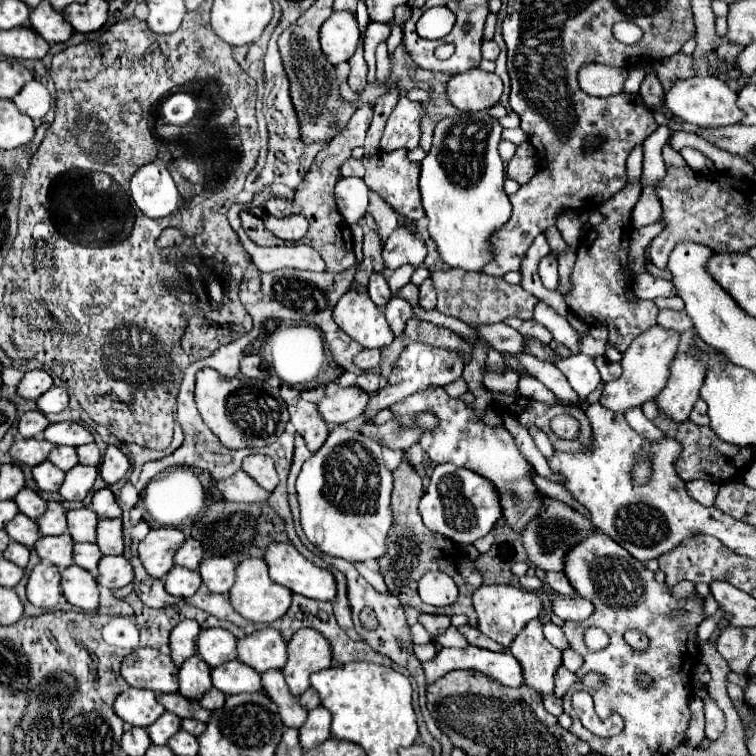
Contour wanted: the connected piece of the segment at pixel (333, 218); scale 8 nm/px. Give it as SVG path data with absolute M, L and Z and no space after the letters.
M362 104L354 112L354 116L350 118L346 128L338 136L332 138L332 144L328 144L328 148L324 152L320 152L320 156L316 156L316 160L312 164L312 170L304 176L304 180L296 188L296 196L292 200L294 202L294 212L310 214L312 224L310 224L308 234L302 238L302 242L320 252L320 256L326 262L328 272L344 272L344 270L352 268L352 264L356 264L356 256L352 258L354 246L352 246L350 226L340 216L340 212L336 208L336 202L334 202L334 184L340 180L340 170L338 168L350 158L352 148L364 144L364 136L366 136L366 130L370 126L370 120L372 120L372 108L368 104Z

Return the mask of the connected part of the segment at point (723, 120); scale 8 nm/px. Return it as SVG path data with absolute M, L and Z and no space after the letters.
M692 76L686 80L676 78L674 84L666 90L666 100L668 110L674 116L680 116L696 126L710 126L710 128L730 126L740 122L740 118L744 116L742 110L736 108L736 92L716 76Z

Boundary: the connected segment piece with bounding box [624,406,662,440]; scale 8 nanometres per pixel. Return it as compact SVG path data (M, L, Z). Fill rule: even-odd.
M634 406L634 408L628 408L628 412L624 414L626 422L630 424L630 428L634 428L640 436L644 436L646 440L660 440L662 438L662 432L642 414L642 408L640 406Z

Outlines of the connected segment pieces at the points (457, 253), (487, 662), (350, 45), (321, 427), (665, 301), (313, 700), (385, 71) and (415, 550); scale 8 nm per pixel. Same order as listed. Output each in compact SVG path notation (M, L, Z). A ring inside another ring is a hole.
M460 112L452 118L442 118L434 128L434 142L426 158L422 160L420 172L420 194L428 218L428 232L438 244L440 258L452 266L466 272L480 272L488 260L492 260L490 236L500 224L510 216L510 202L502 188L504 164L498 154L498 142L502 140L502 126L488 112Z
M476 646L442 648L436 658L422 664L426 684L436 682L452 670L478 670L502 686L520 686L522 672L518 660L510 652L492 652Z
M334 12L320 28L320 48L332 66L352 58L358 38L358 22L352 12Z
M300 400L296 412L290 416L290 422L294 424L296 432L306 440L310 452L318 452L328 438L328 426L324 420L320 420L318 408L312 402Z
M674 296L674 298L660 298L660 300L654 300L656 306L662 310L662 308L670 308L670 310L682 310L684 308L684 302L680 296Z
M308 688L308 690L298 698L298 702L300 702L300 706L304 706L306 710L314 710L314 708L320 704L320 700L318 700L316 692L312 692L312 688Z
M381 42L376 48L376 81L381 84L389 83L391 71L386 42Z
M404 458L402 464L398 466L398 470L394 472L394 490L392 490L394 524L392 524L392 532L388 536L388 556L384 556L384 560L378 560L376 564L386 580L388 592L392 596L396 596L402 604L408 604L408 606L416 608L418 612L428 612L428 614L446 614L446 616L464 614L469 619L469 625L477 627L477 616L472 606L472 594L476 588L482 586L482 576L470 560L464 560L464 556L460 556L460 550L456 548L456 544L452 544L448 538L444 538L424 526L420 512L418 512L418 502L420 502L422 494L424 494L422 492L422 478L410 466L410 462ZM428 570L446 572L456 582L460 594L452 606L436 608L436 606L428 606L420 600L416 584L418 584L420 576Z

